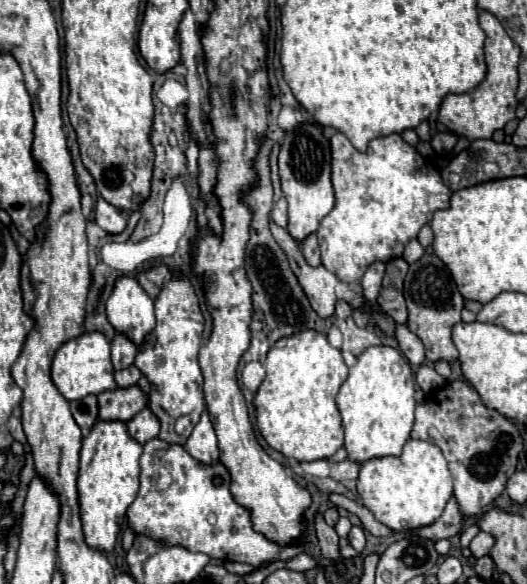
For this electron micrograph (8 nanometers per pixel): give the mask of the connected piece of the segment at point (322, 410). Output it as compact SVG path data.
M307 329L307 331L299 331L295 335L279 339L269 349L263 367L267 371L267 377L257 389L253 403L255 403L255 415L257 415L257 429L261 431L269 447L297 461L317 461L317 459L333 457L337 449L343 447L341 415L335 405L335 395L343 385L343 381L347 379L347 365L341 357L341 351L331 347L323 333Z

